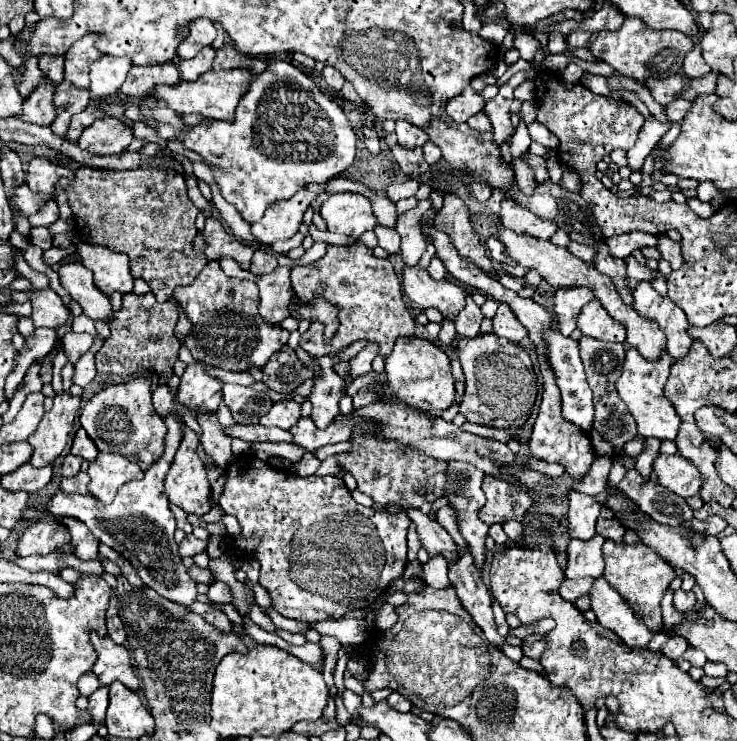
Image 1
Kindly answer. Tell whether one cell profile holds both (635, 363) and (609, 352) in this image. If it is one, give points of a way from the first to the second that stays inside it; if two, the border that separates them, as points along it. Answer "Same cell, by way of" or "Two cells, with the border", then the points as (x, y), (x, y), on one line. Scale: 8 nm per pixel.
Two cells, with the border (627, 351), (620, 378), (616, 381), (615, 386), (620, 399), (626, 404), (628, 411), (636, 420), (638, 436)

